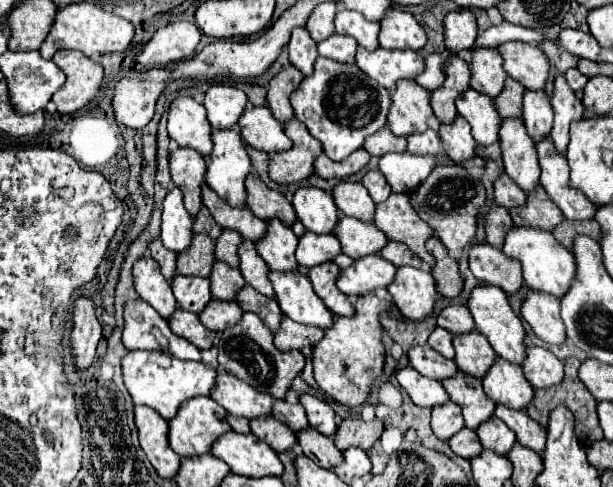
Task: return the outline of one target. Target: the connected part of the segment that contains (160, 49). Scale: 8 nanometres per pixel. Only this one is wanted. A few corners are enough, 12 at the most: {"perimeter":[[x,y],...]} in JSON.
{"perimeter":[[190,22],[158,28],[138,64],[166,66],[194,54],[202,34]]}

